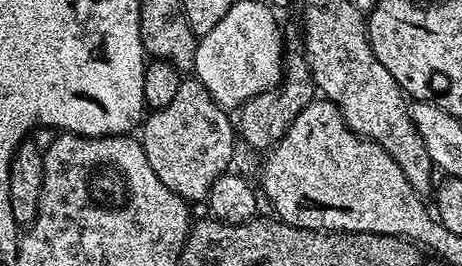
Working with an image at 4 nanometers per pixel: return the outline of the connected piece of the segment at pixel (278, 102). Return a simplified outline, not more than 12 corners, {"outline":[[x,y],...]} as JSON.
{"outline":[[299,46],[282,82],[239,108],[238,135],[259,153],[317,98]]}

